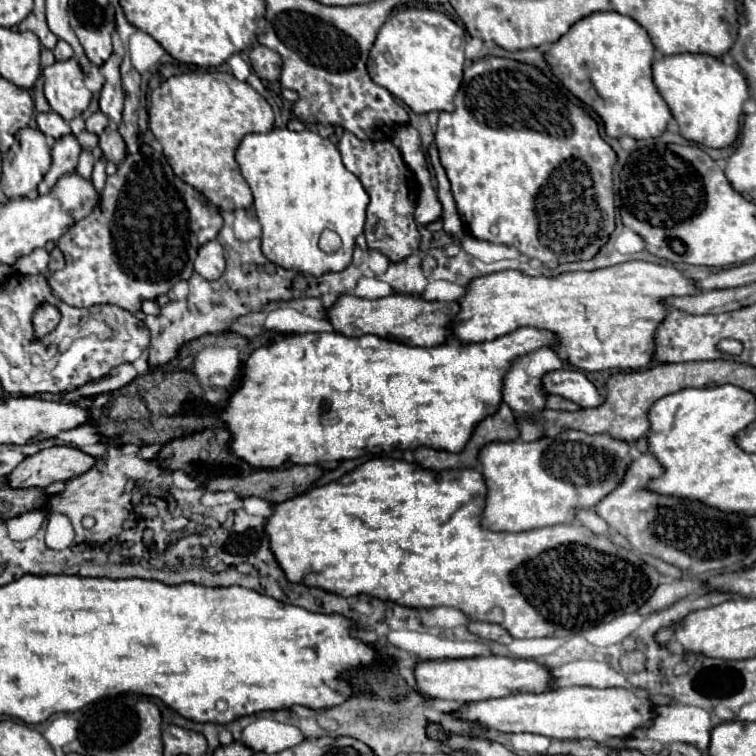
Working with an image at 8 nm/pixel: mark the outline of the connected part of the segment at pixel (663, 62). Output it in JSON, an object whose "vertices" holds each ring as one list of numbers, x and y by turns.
{"vertices":[[681,53,657,59,653,79,687,141,713,149,725,149,737,141,739,117,743,115,743,103,749,99,747,81,737,67,709,55]]}

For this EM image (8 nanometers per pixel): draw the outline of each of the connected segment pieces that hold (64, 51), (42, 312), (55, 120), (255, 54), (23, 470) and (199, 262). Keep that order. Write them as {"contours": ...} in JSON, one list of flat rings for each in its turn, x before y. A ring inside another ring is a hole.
{"contours":[[[59,39,57,45,55,45,55,49,53,49,53,55,55,55,57,61,65,61,65,59,71,59,75,53,73,53,73,49,71,49,71,45,67,41]],[[41,305,35,315,33,315,33,325,35,325,35,335,37,337,43,337,47,335,49,331,53,331,59,323,61,315,59,311,53,307,53,305]],[[37,113,37,127,47,135,47,137,65,137,71,133,69,123,57,115,57,113]],[[255,45,249,59,251,59,251,67,259,79,263,79,263,81,277,81,279,79,279,75,281,75,279,53,275,53,263,45]],[[49,447,25,457,7,477,11,487,47,487,55,481,69,481,95,465,95,457,75,447]],[[213,239,201,245,199,255,195,259,195,271,207,281,217,281,217,277,221,277,221,273,225,271,225,257,219,241]]]}

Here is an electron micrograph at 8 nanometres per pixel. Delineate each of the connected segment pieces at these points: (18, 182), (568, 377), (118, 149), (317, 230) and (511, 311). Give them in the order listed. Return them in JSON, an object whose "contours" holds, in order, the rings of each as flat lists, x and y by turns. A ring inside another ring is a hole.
{"contours":[[[25,127,17,133,19,149,9,149,3,161,1,187,7,197,31,195,43,175,51,167,51,145,49,139,33,127]],[[551,371,543,377,543,387,549,395,561,395,581,407,599,407,605,403,605,397,597,387,579,371]],[[111,123,105,127,105,131,99,137,99,147,103,151,103,157,107,161,113,161,115,165,119,165,125,159,125,141,117,131,117,125]],[[271,129,269,133,249,133,237,147,235,159,239,163,243,179,249,183,255,197,255,215,263,227,261,249,263,255,283,269,291,269,297,273,321,277,329,271,343,271,351,263,351,255,355,249,355,237,363,233,365,225,365,209,369,205,369,195,363,189,361,181,349,173,343,163,339,149,321,135,305,129,301,133,289,129],[323,229,335,229,343,239,343,245,333,255,327,255,319,249,317,241]],[[627,261,597,271,563,273,557,277,529,277,521,271,491,273,469,283,467,293,459,299,461,311,453,321,453,333,459,341,479,343,503,337,505,333,513,333,519,327,549,329,557,335,559,343,553,349,563,359,563,363,587,371,643,369,651,365,655,355,655,333,669,311,665,301,669,297,697,293,699,289,697,285,693,285,693,281,695,279,691,279,689,275,685,275,685,271,677,267,665,267,645,261]]]}

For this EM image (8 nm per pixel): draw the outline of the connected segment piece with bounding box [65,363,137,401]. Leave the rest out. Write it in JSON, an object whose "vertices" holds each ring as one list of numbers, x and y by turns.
{"vertices":[[131,363,129,365,119,365,119,367,113,367,105,377,101,377,97,381,91,381,89,385,83,385,77,391,67,393,65,397,69,401,81,401,83,397,91,397,91,395,99,395,99,393,111,393,111,391,117,391,123,385,131,383,135,377,137,377,137,371]]}

